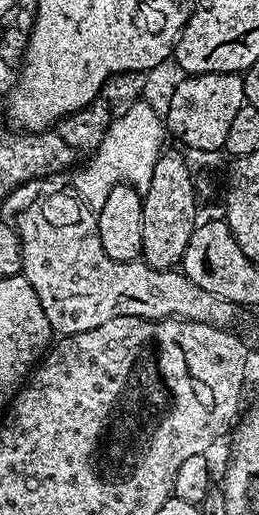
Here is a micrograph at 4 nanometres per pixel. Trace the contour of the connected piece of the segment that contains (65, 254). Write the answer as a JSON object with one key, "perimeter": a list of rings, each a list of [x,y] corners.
{"perimeter":[[[54,192],[51,196],[42,196],[32,201],[19,214],[16,223],[18,241],[22,247],[21,275],[26,277],[32,290],[36,290],[36,298],[40,298],[40,306],[44,306],[44,318],[48,318],[51,333],[59,337],[84,334],[84,330],[104,326],[104,322],[112,322],[112,318],[121,316],[135,316],[145,320],[177,318],[227,330],[239,327],[237,324],[242,320],[243,305],[216,298],[216,294],[208,294],[208,290],[196,286],[196,282],[189,280],[180,270],[156,270],[141,258],[128,262],[116,262],[108,258],[100,246],[96,213],[83,200],[66,192]]]}

